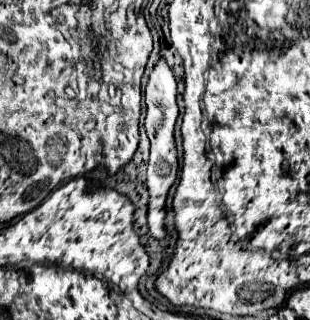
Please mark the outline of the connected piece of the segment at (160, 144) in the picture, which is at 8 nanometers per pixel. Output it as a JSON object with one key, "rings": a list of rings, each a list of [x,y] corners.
{"rings":[[[159,59],[159,63],[153,67],[149,75],[149,83],[145,89],[145,103],[147,103],[147,115],[145,115],[145,131],[151,141],[151,159],[147,165],[147,189],[149,189],[149,213],[147,213],[147,225],[151,235],[161,243],[167,239],[165,229],[165,199],[171,189],[171,185],[177,181],[179,161],[177,161],[177,147],[175,147],[175,121],[179,117],[177,107],[177,85],[173,71],[167,67],[165,59]]]}

